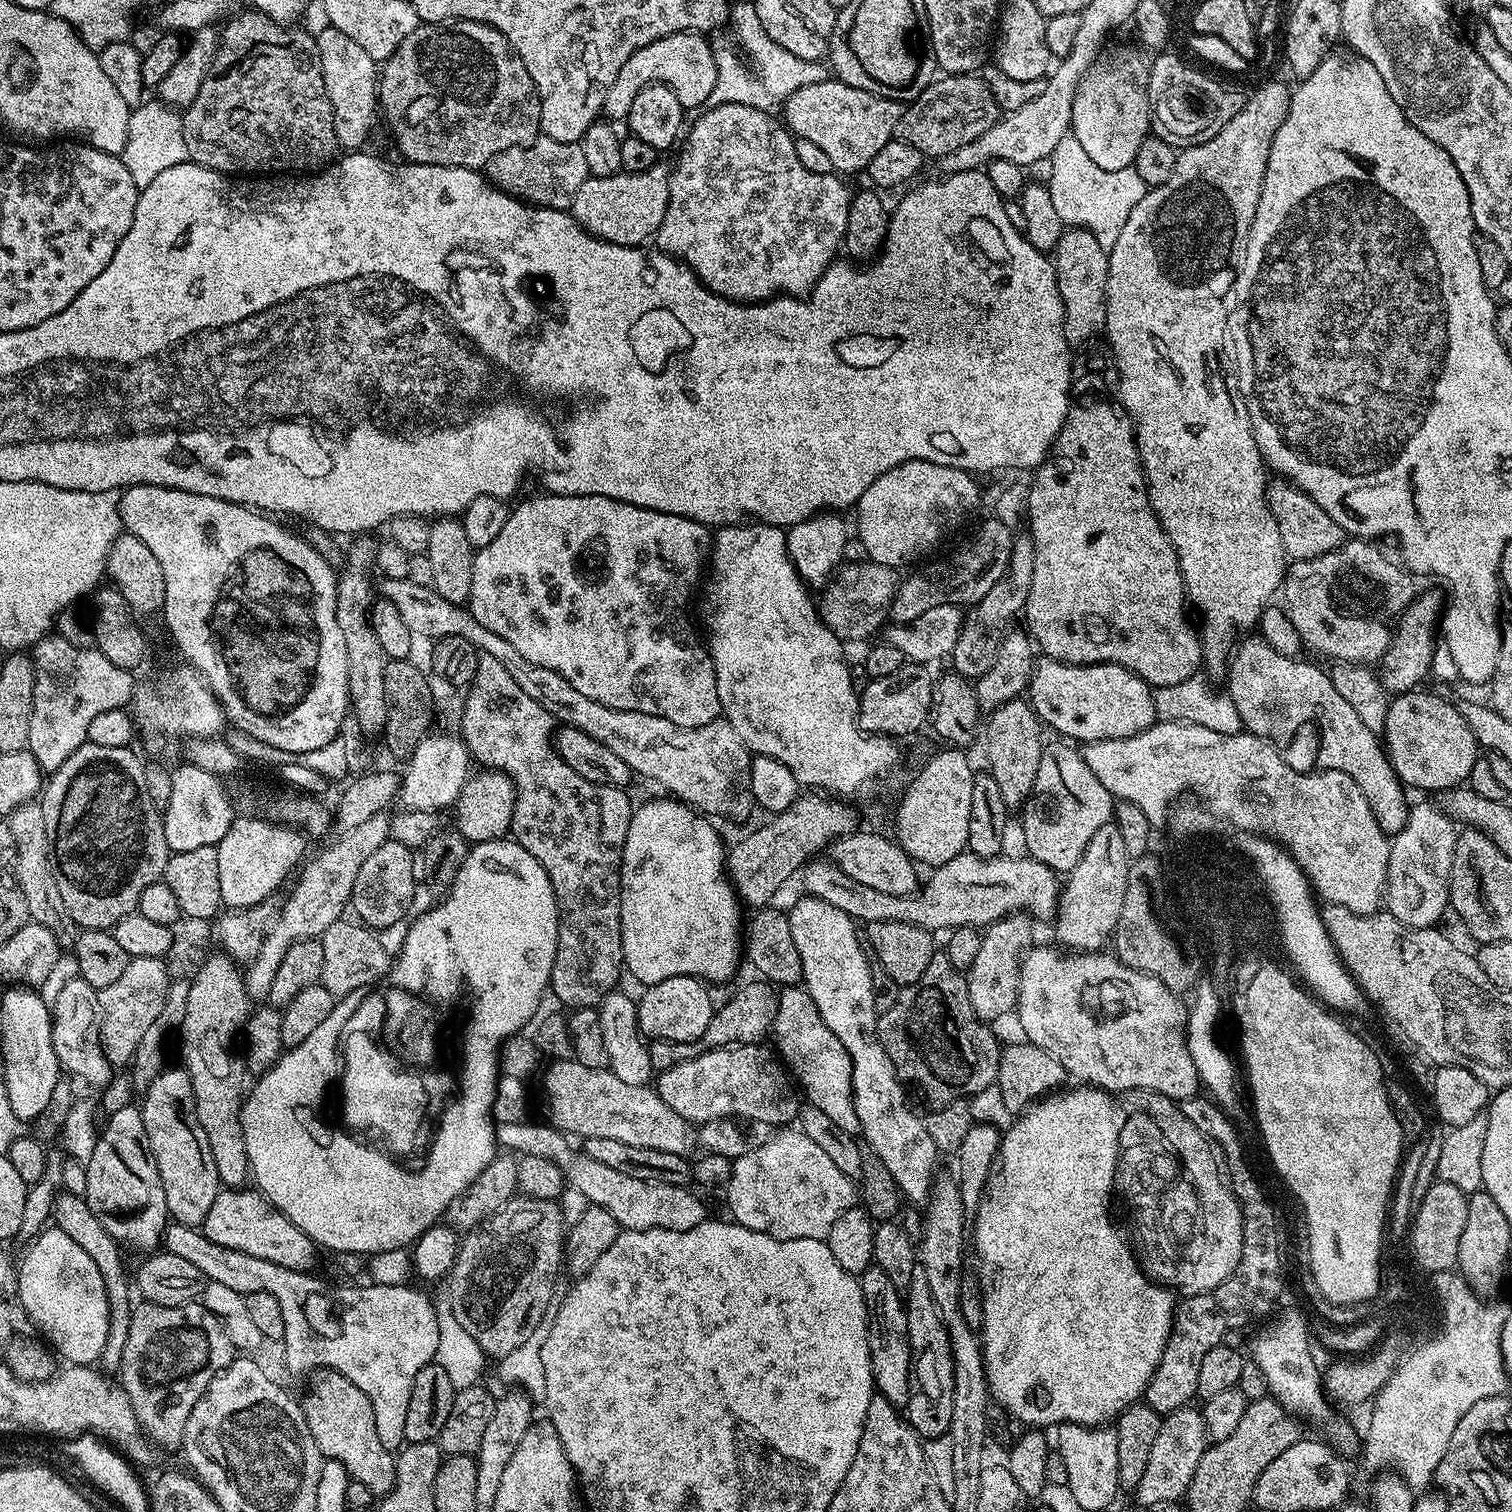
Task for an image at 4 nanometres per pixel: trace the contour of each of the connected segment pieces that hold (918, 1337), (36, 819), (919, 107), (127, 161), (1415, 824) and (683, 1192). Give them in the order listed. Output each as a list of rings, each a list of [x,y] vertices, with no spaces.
[[[917,1267],[906,1290],[908,1333],[912,1347],[912,1385],[906,1405],[906,1419],[917,1436],[924,1440],[947,1436],[954,1410],[954,1362],[944,1323],[936,1312],[936,1304],[926,1286],[926,1274]]]
[[[39,802],[19,804],[13,812],[8,813],[6,823],[18,842],[18,870],[16,873],[18,883],[22,885],[22,891],[26,894],[26,906],[30,906],[31,923],[46,926],[46,930],[50,930],[50,934],[56,936],[61,949],[71,949],[78,935],[78,929],[74,918],[70,918],[70,910],[66,910],[66,902],[62,902],[58,882],[54,882],[52,855],[46,838],[46,814],[42,814],[42,806]]]
[[[941,75],[933,80],[931,86],[918,99],[909,103],[904,109],[902,118],[896,127],[895,139],[914,146],[925,158],[939,158],[958,150],[958,146],[966,146],[966,142],[974,142],[978,134],[986,134],[990,126],[994,126],[1002,113],[994,102],[994,94],[990,94],[988,84],[979,75],[966,76]]]
[[[156,98],[145,99],[140,107],[131,109],[122,159],[126,170],[130,170],[130,178],[134,178],[140,190],[150,186],[154,178],[158,178],[164,171],[181,167],[188,160],[183,115]]]
[[[1413,803],[1408,809],[1408,825],[1390,840],[1390,858],[1384,883],[1386,911],[1406,928],[1431,928],[1439,925],[1440,915],[1450,908],[1448,883],[1454,862],[1458,835],[1457,821],[1432,804]]]
[[[501,1121],[496,1127],[497,1145],[520,1156],[533,1155],[556,1163],[564,1176],[567,1187],[582,1190],[582,1194],[586,1194],[589,1205],[610,1210],[610,1214],[614,1214],[621,1229],[690,1230],[709,1219],[710,1212],[707,1206],[691,1192],[691,1187],[670,1182],[630,1178],[630,1174],[622,1174],[622,1170],[614,1170],[603,1162],[594,1162],[594,1158],[590,1158],[582,1150],[576,1149],[575,1152],[572,1149],[573,1141],[565,1133],[553,1128],[551,1124],[532,1123]]]

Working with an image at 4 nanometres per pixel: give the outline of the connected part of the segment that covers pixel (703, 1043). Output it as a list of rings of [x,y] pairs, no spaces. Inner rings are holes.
[[[753,979],[753,984],[739,985],[733,998],[726,1006],[715,1009],[710,1026],[706,1026],[706,1034],[694,1042],[670,1042],[669,1040],[653,1040],[648,1044],[648,1053],[653,1069],[657,1073],[670,1070],[684,1060],[701,1056],[712,1048],[727,1048],[730,1044],[760,1044],[763,1036],[771,1033],[772,1023],[778,1011],[778,992],[773,985],[763,979]]]

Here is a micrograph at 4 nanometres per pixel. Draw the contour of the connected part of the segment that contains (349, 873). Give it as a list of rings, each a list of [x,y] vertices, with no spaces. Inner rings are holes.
[[[378,811],[360,826],[349,832],[340,832],[329,848],[303,865],[304,870],[302,868],[295,877],[297,880],[292,893],[285,898],[284,905],[278,908],[278,915],[271,921],[261,948],[247,965],[248,972],[246,970],[243,973],[244,989],[253,1001],[267,1001],[270,986],[274,983],[274,974],[278,974],[278,966],[282,963],[282,958],[286,958],[286,950],[290,950],[294,941],[323,936],[326,930],[330,930],[330,926],[334,926],[334,922],[345,915],[352,899],[354,878],[358,878],[358,870],[362,870],[362,862],[366,862],[366,858],[370,858],[370,854],[374,854],[374,850],[378,850],[378,846],[390,838],[390,820],[387,815],[384,816],[383,811]]]

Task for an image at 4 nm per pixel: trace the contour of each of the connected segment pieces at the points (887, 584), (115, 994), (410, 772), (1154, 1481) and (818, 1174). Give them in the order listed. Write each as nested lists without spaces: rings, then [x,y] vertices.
[[[845,563],[832,579],[823,585],[821,592],[824,593],[821,594],[820,600],[818,596],[820,618],[841,642],[864,640],[867,636],[874,635],[876,631],[877,635],[889,619],[897,583],[897,573],[881,564]]]
[[[133,956],[128,961],[126,971],[113,984],[99,989],[100,1005],[104,1011],[100,1019],[100,1041],[113,1069],[123,1069],[120,1068],[123,1064],[124,1067],[131,1065],[132,1057],[138,1050],[138,1042],[142,1042],[142,1034],[146,1034],[146,1030],[150,1030],[150,1022],[162,1014],[170,979],[164,963],[159,956]]]
[[[429,734],[421,740],[420,745],[408,757],[406,761],[408,769],[402,772],[402,783],[398,795],[398,800],[402,802],[401,805],[404,808],[413,808],[414,810],[436,814],[439,813],[439,808],[451,809],[455,805],[458,794],[462,790],[464,783],[468,781],[470,775],[470,767],[468,768],[470,757],[468,747],[465,746],[464,741],[455,735],[452,736]]]
[[[1185,1406],[1167,1413],[1160,1421],[1158,1438],[1154,1438],[1154,1447],[1150,1449],[1150,1462],[1146,1462],[1146,1471],[1134,1489],[1137,1502],[1148,1510],[1155,1510],[1160,1504],[1175,1504],[1187,1497],[1194,1470],[1198,1470],[1204,1449],[1209,1447],[1204,1413],[1199,1407],[1192,1407]]]
[[[788,1126],[780,1132],[777,1136],[769,1138],[765,1144],[749,1147],[748,1151],[744,1155],[738,1157],[738,1159],[732,1161],[732,1174],[728,1179],[726,1185],[726,1191],[728,1191],[728,1208],[732,1211],[731,1219],[735,1223],[746,1226],[750,1230],[755,1232],[761,1232],[762,1234],[770,1234],[774,1238],[779,1240],[793,1240],[794,1238],[814,1238],[815,1240],[827,1241],[830,1230],[834,1226],[834,1222],[838,1222],[838,1218],[842,1218],[842,1214],[846,1214],[846,1210],[857,1207],[858,1204],[858,1188],[854,1183],[854,1180],[847,1177],[846,1174],[838,1170],[834,1166],[833,1160],[813,1141],[808,1138],[802,1131],[797,1130],[795,1127]]]

